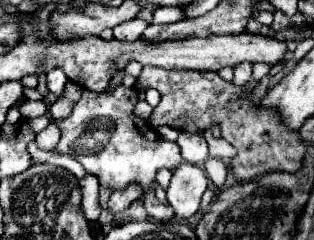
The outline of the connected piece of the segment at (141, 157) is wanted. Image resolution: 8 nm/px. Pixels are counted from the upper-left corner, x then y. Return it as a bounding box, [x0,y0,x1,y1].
[54,85,182,221]

